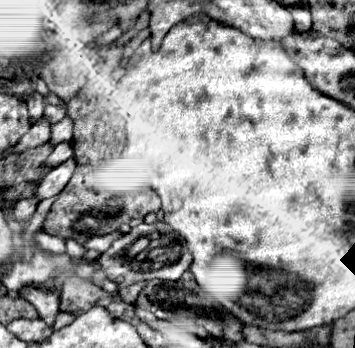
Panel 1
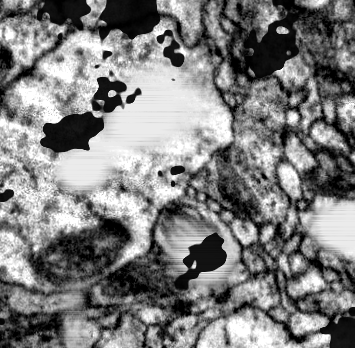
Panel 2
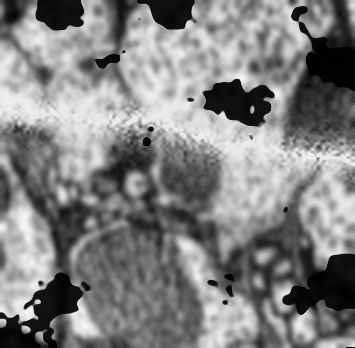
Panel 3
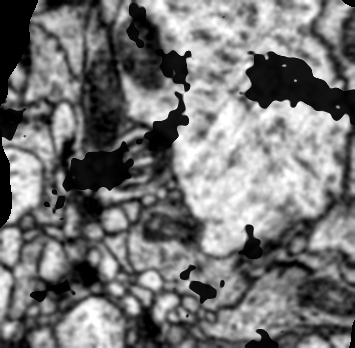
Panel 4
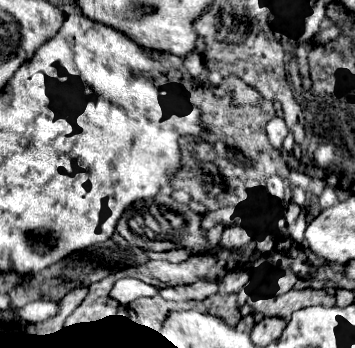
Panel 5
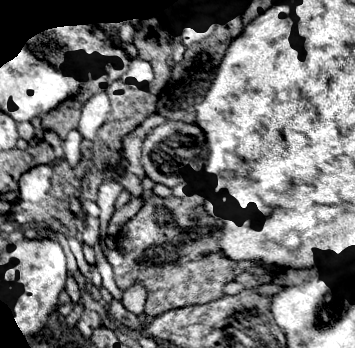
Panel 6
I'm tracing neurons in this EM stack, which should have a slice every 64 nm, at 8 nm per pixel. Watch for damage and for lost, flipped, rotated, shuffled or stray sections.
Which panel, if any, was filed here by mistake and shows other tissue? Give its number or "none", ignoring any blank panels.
3

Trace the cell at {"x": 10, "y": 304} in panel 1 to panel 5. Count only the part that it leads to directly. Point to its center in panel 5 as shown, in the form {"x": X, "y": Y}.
{"x": 286, "y": 305}

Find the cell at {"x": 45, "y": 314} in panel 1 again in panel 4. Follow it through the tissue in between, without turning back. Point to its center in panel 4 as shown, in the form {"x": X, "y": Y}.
{"x": 53, "y": 266}

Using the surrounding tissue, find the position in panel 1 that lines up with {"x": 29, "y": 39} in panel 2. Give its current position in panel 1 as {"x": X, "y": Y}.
{"x": 317, "y": 59}

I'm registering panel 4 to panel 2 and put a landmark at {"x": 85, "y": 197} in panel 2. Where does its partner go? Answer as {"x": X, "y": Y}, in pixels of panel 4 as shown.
{"x": 210, "y": 80}

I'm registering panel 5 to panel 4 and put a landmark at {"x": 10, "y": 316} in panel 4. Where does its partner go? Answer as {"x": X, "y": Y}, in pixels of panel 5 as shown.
{"x": 332, "y": 299}

